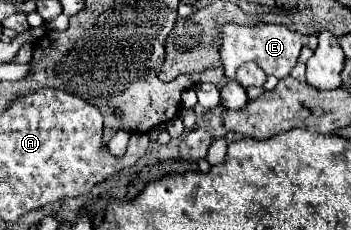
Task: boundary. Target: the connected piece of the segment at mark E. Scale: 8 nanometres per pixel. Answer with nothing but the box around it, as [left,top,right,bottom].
[218,23,302,81]

